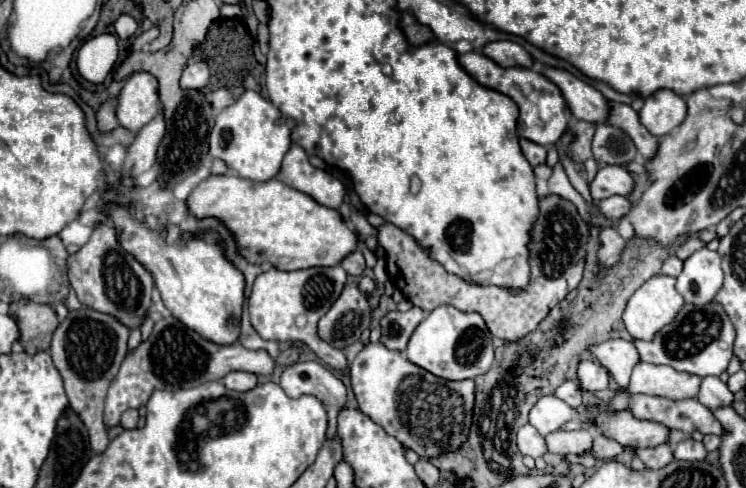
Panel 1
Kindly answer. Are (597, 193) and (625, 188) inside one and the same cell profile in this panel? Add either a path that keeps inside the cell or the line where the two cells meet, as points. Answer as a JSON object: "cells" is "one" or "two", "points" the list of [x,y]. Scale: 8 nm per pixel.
{"cells":"one","points":[[595,184],[607,184]]}

